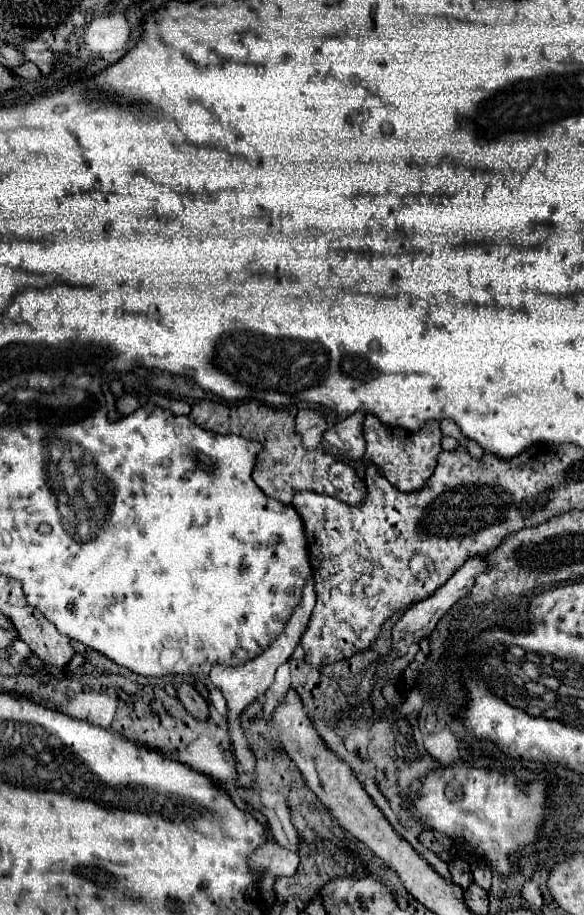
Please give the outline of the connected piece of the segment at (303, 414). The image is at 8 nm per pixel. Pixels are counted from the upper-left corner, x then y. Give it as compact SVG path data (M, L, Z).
M299 410L295 418L295 430L303 440L303 446L307 450L315 450L321 442L323 432L327 430L327 422L321 416L321 412L315 410Z

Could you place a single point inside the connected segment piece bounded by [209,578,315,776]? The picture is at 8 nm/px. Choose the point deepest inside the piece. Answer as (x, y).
(240, 685)

